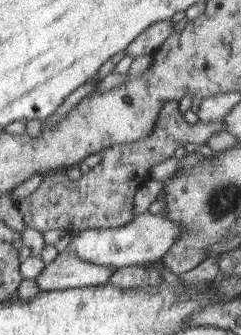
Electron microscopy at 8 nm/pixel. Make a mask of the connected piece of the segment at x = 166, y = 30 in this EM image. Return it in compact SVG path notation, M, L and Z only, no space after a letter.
M161 20L156 24L152 24L126 48L125 56L135 59L138 56L144 56L144 54L154 54L174 32L173 28L174 23L171 20Z

